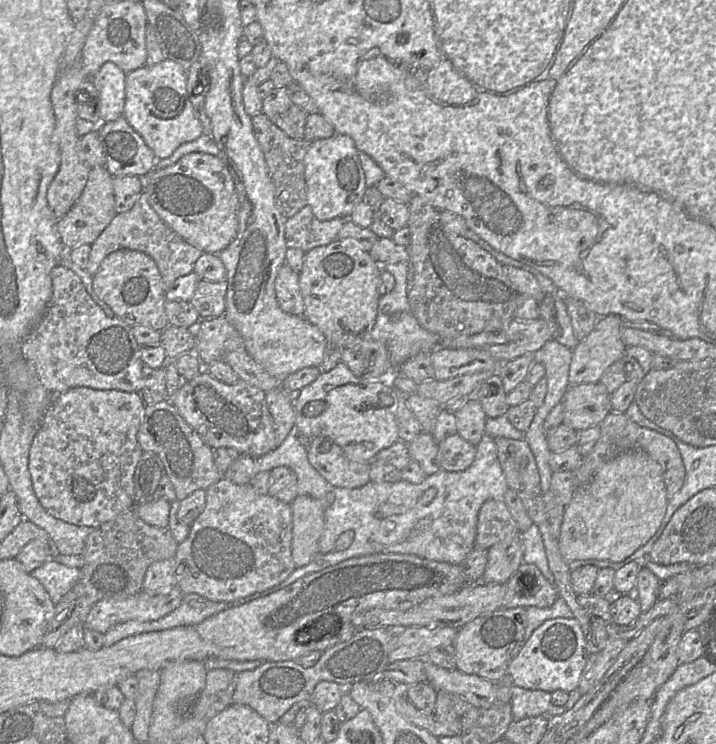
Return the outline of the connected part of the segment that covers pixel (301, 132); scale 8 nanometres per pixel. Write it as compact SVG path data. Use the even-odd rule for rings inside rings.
M286 87L274 88L262 100L262 112L290 138L305 138L307 113L292 102Z

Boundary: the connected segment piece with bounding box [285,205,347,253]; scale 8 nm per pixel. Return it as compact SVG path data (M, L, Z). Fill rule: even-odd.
M309 205L285 221L285 240L288 248L300 248L305 253L333 242L347 218L317 219Z

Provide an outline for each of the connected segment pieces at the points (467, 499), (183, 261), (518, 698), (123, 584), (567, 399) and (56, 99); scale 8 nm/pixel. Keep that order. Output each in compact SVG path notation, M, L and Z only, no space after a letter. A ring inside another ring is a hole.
M506 415L497 418L487 417L485 434L476 445L475 459L464 471L449 472L440 469L427 476L420 484L412 484L402 479L395 483L370 480L359 488L340 488L331 485L311 465L306 442L299 434L296 431L289 433L280 446L255 458L255 473L271 471L278 466L291 468L297 476L297 494L307 495L321 502L324 510L324 528L319 539L319 553L311 562L296 568L283 582L259 594L266 595L279 588L285 588L300 577L319 571L325 565L333 566L350 558L373 554L412 554L432 561L460 565L474 549L478 513L482 504L490 499L503 500L508 489L497 455L494 439L497 437L521 440L524 433L516 429ZM385 503L405 505L408 510L403 514L380 519L376 513ZM350 530L355 536L349 548L335 551L337 539Z
M144 191L134 206L127 212L117 213L91 244L88 266L85 270L93 276L104 258L119 249L135 250L150 256L158 267L165 292L171 288L177 278L194 272L195 263L203 254L201 250L184 241L159 217Z
M511 687L512 719L517 721L528 717L545 715L551 701L551 693Z
M133 509L94 528L88 535L82 557L84 566L80 578L55 605L46 623L41 646L54 649L58 641L72 627L83 625L92 606L108 598L125 598L142 591L148 567L157 561L175 556L178 543L170 530L151 526L140 519Z
M600 382L570 385L562 400L563 424L577 432L599 426L612 411L610 396Z
M81 65L58 75L51 91L51 104L55 117L54 136L60 149L59 169L47 190L47 202L57 219L64 217L80 198L88 180L90 169L80 157L79 136L76 131L78 119L76 91L87 77Z

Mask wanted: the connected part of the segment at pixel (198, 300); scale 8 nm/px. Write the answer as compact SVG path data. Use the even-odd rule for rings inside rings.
M200 279L197 288L189 300L200 319L210 319L225 314L225 296L227 282L211 282Z

